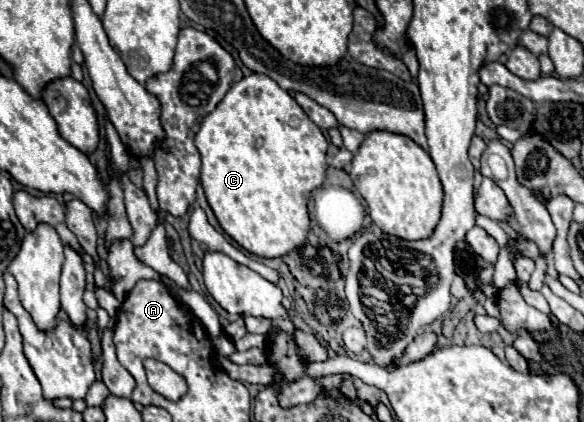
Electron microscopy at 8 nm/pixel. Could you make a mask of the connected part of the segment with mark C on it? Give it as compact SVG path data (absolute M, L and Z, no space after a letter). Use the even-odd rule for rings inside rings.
M255 72L243 76L229 88L217 108L205 116L195 136L195 148L203 160L201 184L221 228L239 246L263 258L277 258L301 246L309 232L307 200L311 192L325 180L327 146L329 142L321 128L309 120L295 98L275 80Z

